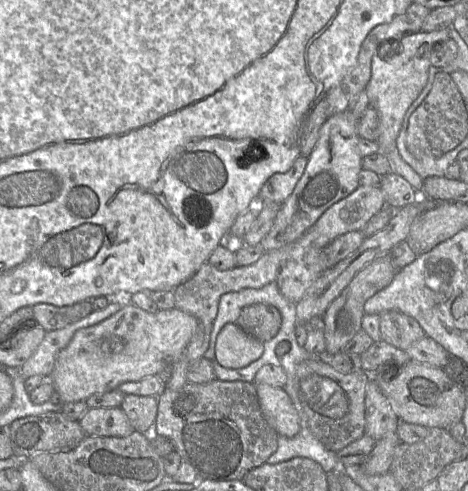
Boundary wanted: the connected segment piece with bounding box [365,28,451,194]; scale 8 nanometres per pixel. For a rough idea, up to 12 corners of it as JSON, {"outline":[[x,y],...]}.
{"outline":[[450,29],[405,36],[373,55],[365,89],[379,116],[378,153],[418,194],[401,158],[405,113],[425,87],[432,51]]}

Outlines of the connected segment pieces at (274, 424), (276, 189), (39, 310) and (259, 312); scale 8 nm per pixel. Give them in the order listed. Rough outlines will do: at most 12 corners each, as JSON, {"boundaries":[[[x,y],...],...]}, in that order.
{"boundaries":[[[255,385],[260,408],[278,435],[294,437],[300,418],[286,391]],[[298,156],[284,173],[262,185],[258,202],[283,204],[300,180],[309,157]],[[87,300],[68,306],[39,303],[34,323],[46,332],[92,312]],[[274,306],[244,307],[235,323],[264,343],[277,335],[282,316]]]}

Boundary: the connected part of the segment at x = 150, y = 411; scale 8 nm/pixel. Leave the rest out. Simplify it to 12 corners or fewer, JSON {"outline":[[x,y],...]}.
{"outline":[[126,394],[120,408],[133,428],[151,433],[156,396]]}

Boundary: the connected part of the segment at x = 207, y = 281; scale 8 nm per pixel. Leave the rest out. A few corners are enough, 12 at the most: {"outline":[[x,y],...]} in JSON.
{"outline":[[289,246],[253,264],[205,262],[173,289],[175,308],[198,320],[190,362],[209,346],[220,297],[276,282]]}

